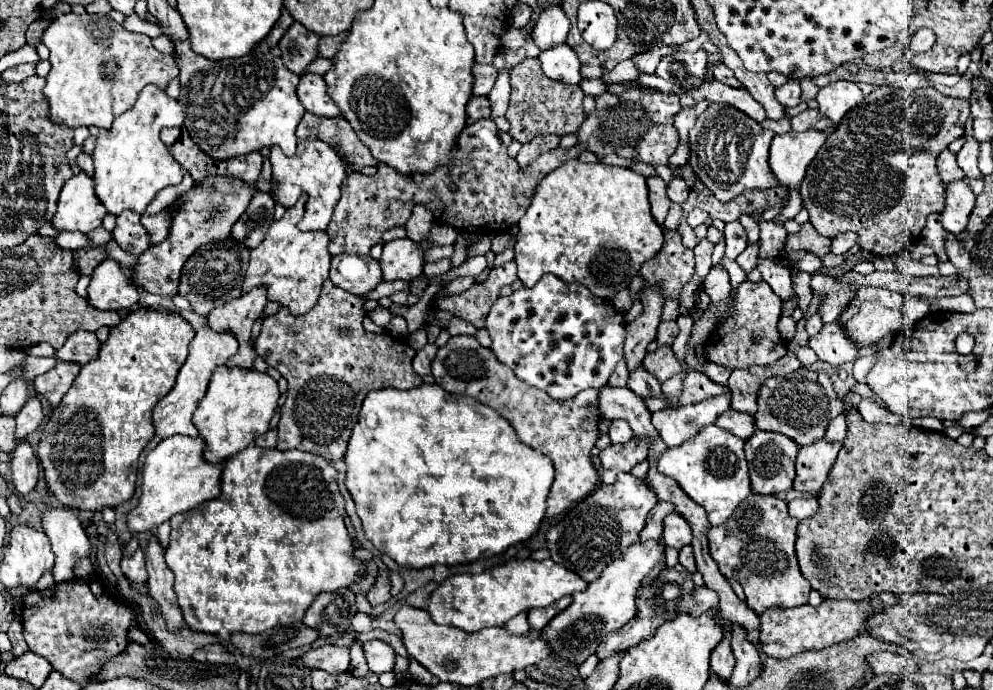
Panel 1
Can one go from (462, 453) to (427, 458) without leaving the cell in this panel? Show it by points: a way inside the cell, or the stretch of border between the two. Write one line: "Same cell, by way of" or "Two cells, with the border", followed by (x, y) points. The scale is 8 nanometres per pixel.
Same cell, by way of (445, 455)

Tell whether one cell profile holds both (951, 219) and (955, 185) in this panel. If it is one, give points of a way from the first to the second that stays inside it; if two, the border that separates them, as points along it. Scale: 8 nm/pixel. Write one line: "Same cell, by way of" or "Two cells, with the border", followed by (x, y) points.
Same cell, by way of (963, 208)

